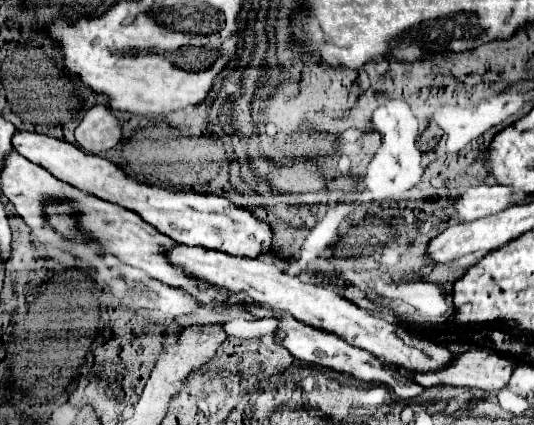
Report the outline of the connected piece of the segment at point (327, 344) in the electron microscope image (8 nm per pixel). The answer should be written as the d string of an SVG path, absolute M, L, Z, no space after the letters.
M248 308L248 312L252 312L256 318L270 318L270 316L276 316L280 318L280 328L276 332L276 342L280 342L282 346L286 346L290 350L292 356L296 356L298 360L302 362L308 362L308 364L316 364L316 366L324 366L324 368L330 368L330 370L336 370L336 372L342 372L342 374L348 374L356 380L362 380L362 382L368 382L368 384L386 384L388 388L392 388L392 392L402 398L402 400L412 400L416 396L420 396L426 388L422 388L420 384L414 384L414 380L410 380L406 374L398 372L396 368L392 366L386 366L382 364L378 358L374 358L372 354L360 350L360 348L354 348L350 344L346 344L342 338L334 336L334 334L328 334L328 332L322 332L322 330L316 330L316 328L310 328L308 324L302 324L298 320L294 320L292 316L288 314L280 314L276 310L266 310L266 308Z

